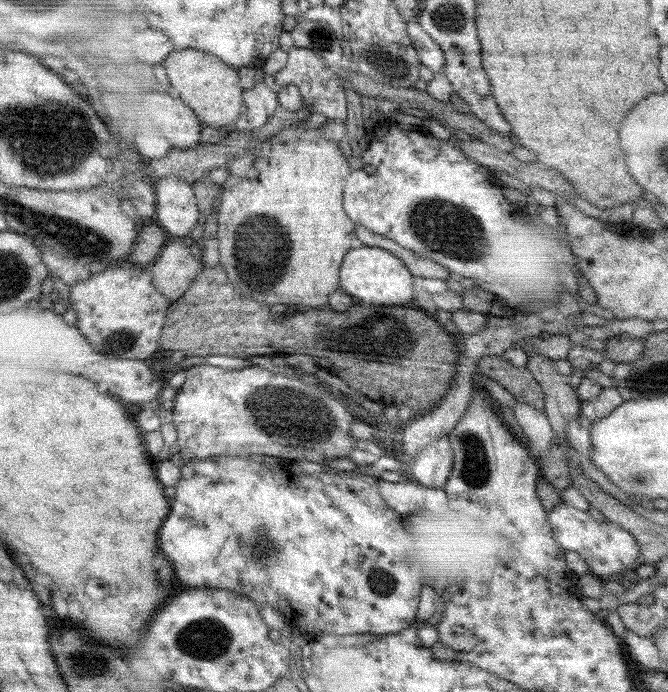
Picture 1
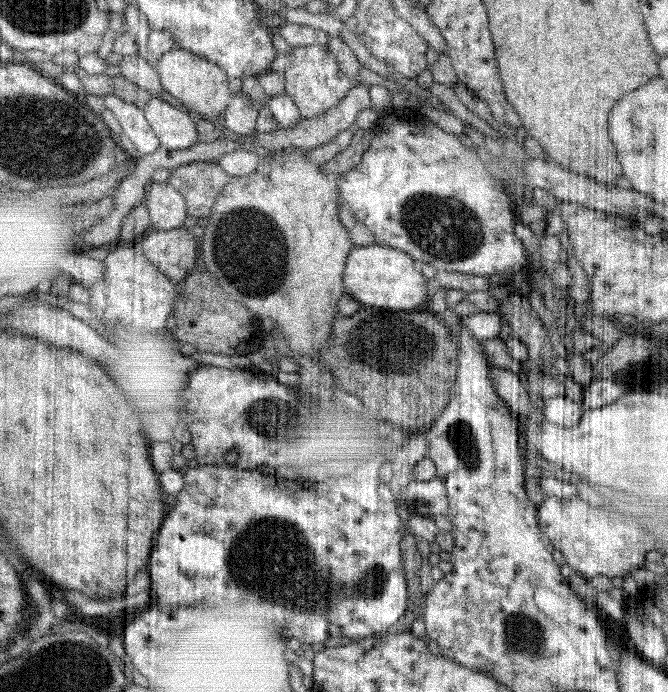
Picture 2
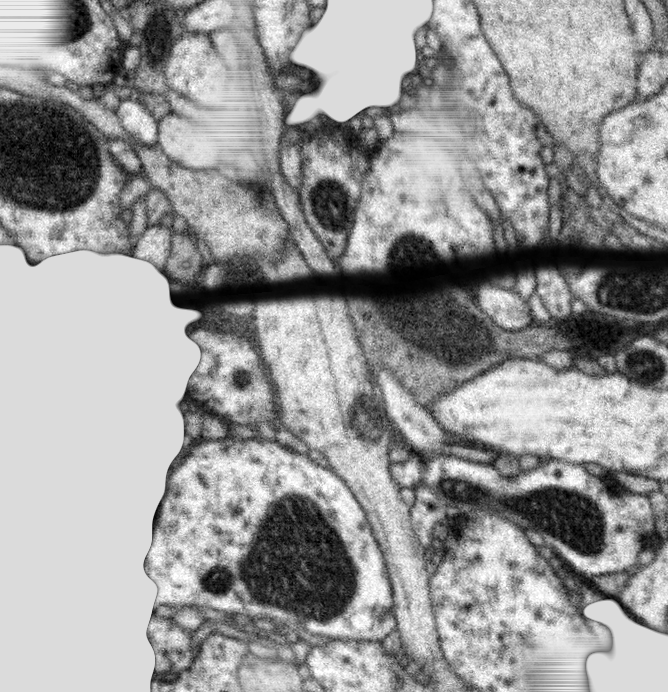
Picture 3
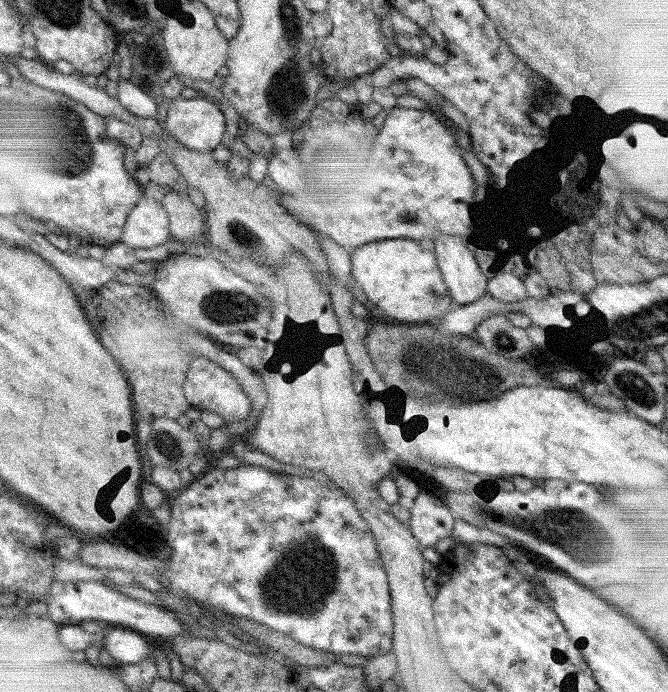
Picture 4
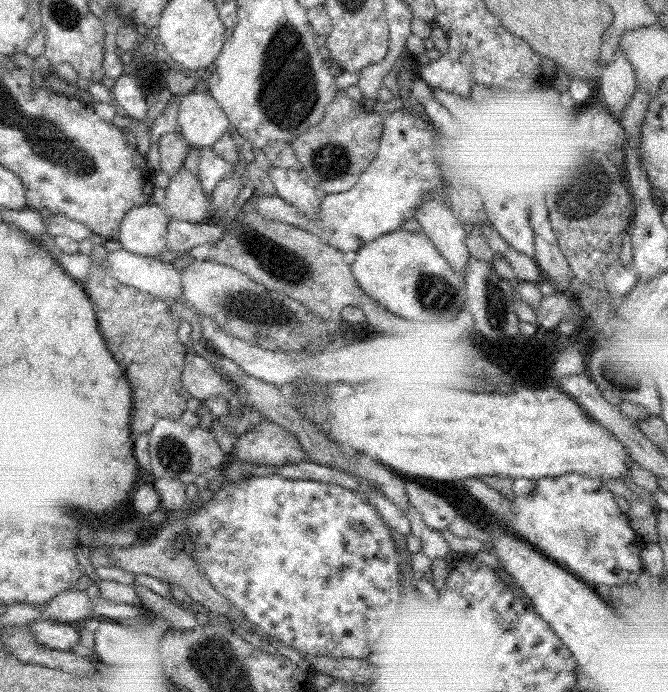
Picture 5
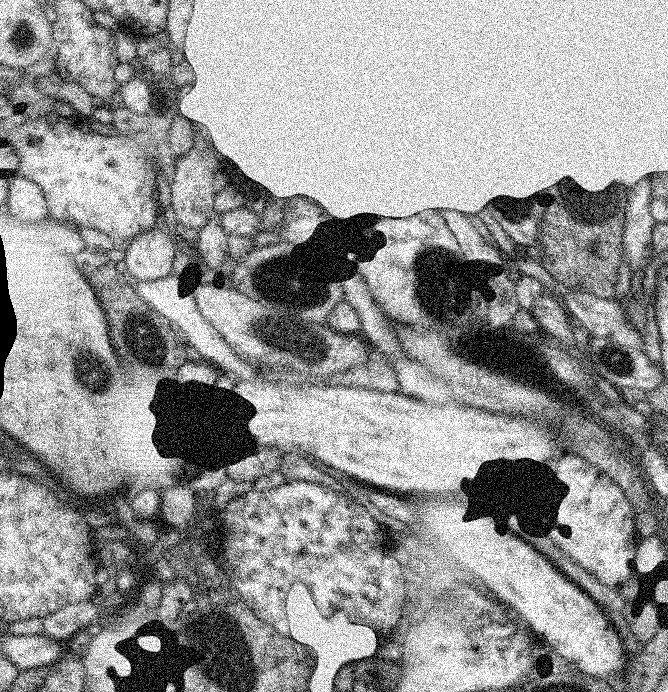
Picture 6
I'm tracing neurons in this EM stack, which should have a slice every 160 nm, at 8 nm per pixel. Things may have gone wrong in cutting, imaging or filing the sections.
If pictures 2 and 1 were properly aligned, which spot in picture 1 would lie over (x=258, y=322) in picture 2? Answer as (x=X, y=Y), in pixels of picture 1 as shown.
(x=257, y=320)

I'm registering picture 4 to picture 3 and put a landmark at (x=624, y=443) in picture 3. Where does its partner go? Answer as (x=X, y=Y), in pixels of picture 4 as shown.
(x=625, y=466)

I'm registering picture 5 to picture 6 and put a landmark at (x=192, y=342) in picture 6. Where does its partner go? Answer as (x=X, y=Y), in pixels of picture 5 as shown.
(x=191, y=326)

